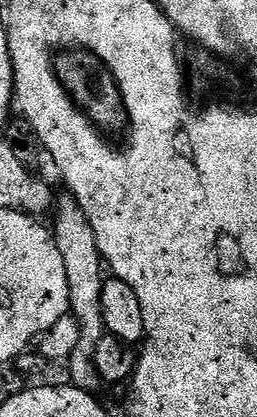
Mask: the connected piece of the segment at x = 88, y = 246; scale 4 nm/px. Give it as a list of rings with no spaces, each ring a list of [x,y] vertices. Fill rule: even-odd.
[[[65,194],[59,200],[56,209],[57,221],[51,224],[53,236],[57,239],[59,254],[63,254],[63,266],[67,266],[67,284],[69,286],[69,310],[81,326],[79,346],[69,355],[67,367],[72,387],[82,388],[85,392],[96,393],[97,387],[102,387],[103,381],[97,372],[93,361],[95,350],[99,346],[103,335],[101,322],[101,295],[107,279],[106,269],[103,267],[101,251],[95,242],[95,230],[91,230],[91,222],[83,214],[72,196]],[[61,204],[61,209],[60,208]]]

